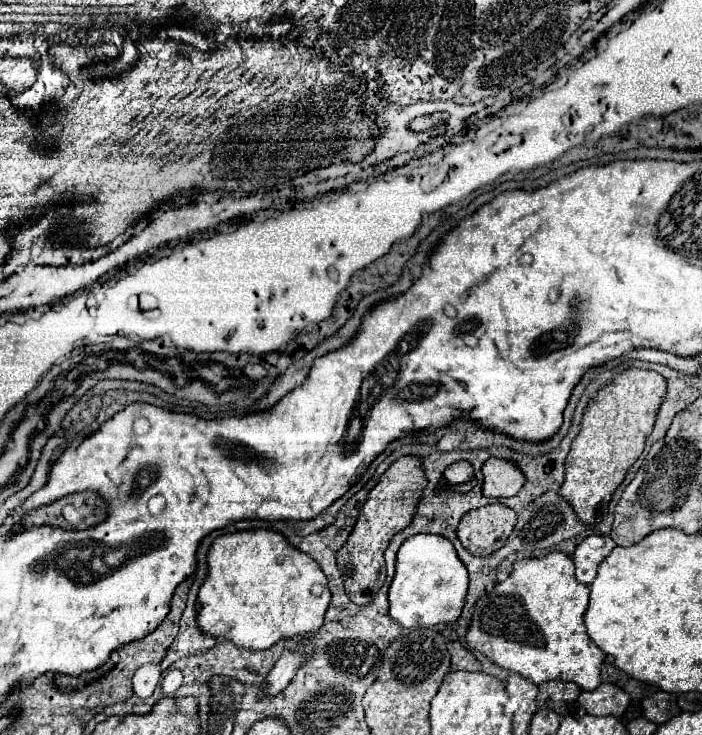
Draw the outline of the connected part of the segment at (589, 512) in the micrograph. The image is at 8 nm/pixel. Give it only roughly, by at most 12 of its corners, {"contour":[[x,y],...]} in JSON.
{"contour":[[628,369],[588,405],[560,495],[598,525],[644,451],[662,375]]}

